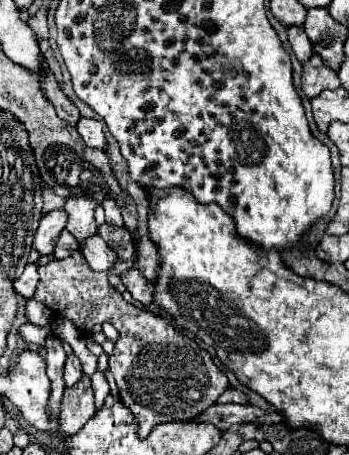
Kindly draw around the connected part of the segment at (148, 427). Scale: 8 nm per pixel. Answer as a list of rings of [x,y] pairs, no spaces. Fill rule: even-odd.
[[[80,250],[68,258],[50,260],[38,268],[38,274],[40,282],[32,300],[48,306],[58,318],[70,320],[84,334],[104,322],[118,330],[120,336],[110,356],[110,372],[120,390],[120,400],[134,414],[142,436],[152,432],[156,424],[194,420],[216,404],[218,396],[228,388],[226,374],[218,370],[196,340],[178,332],[168,318],[124,302],[122,294],[108,282],[108,272],[90,270]]]

